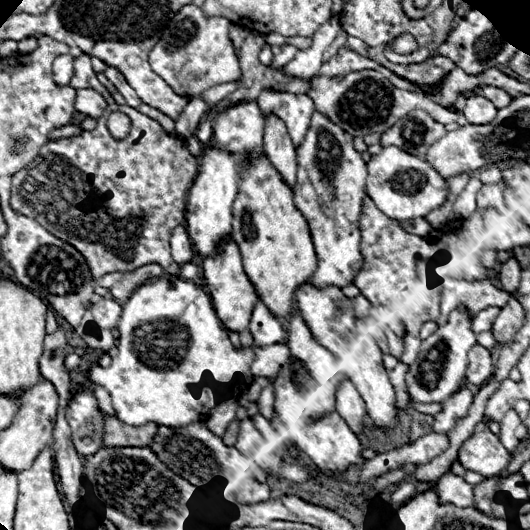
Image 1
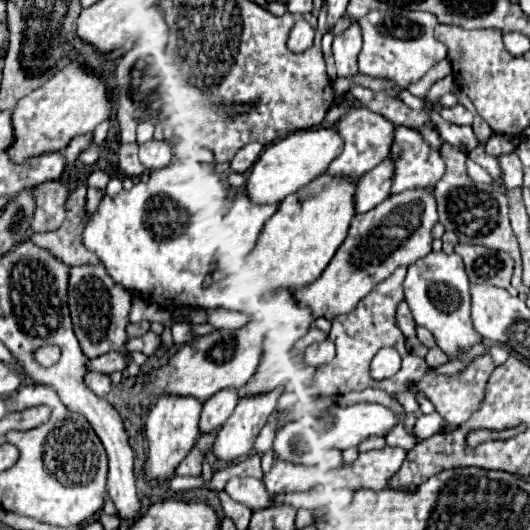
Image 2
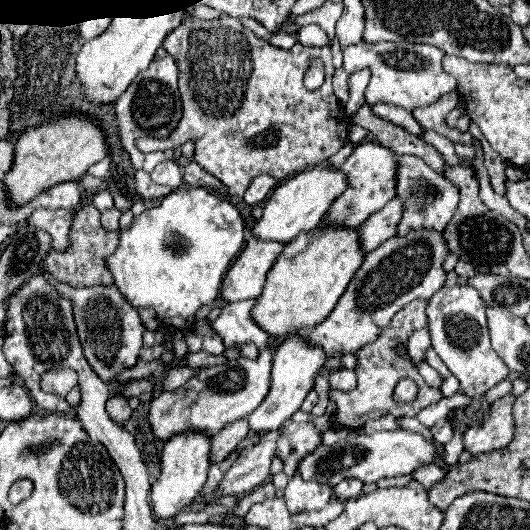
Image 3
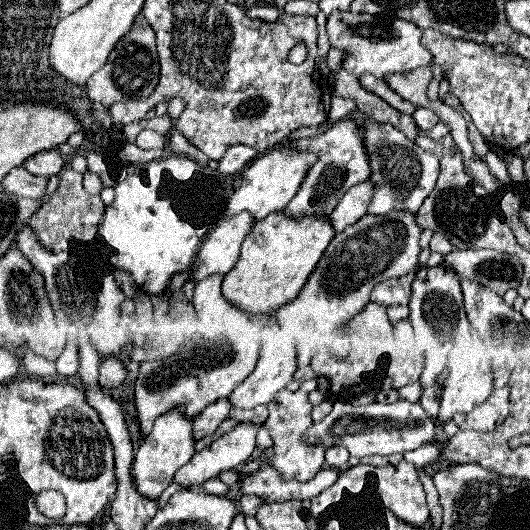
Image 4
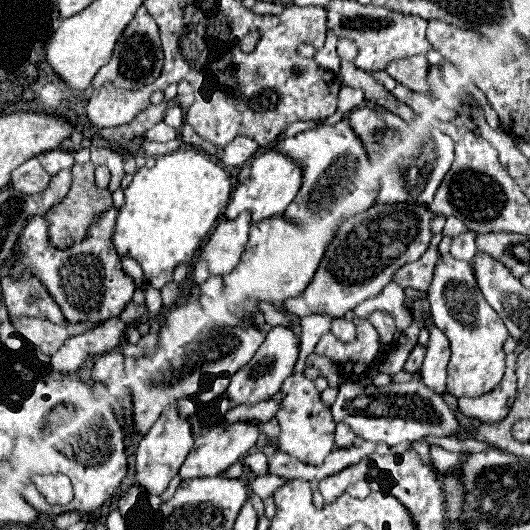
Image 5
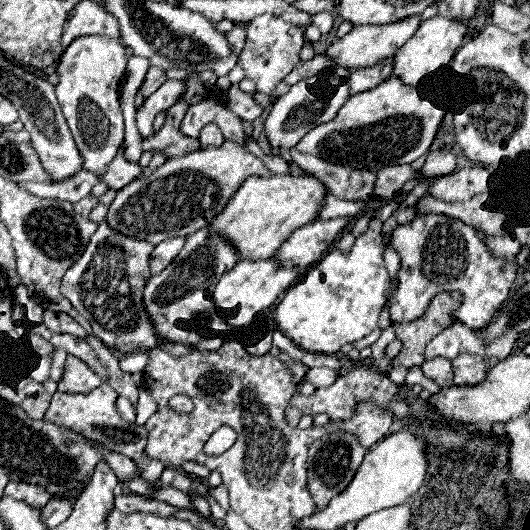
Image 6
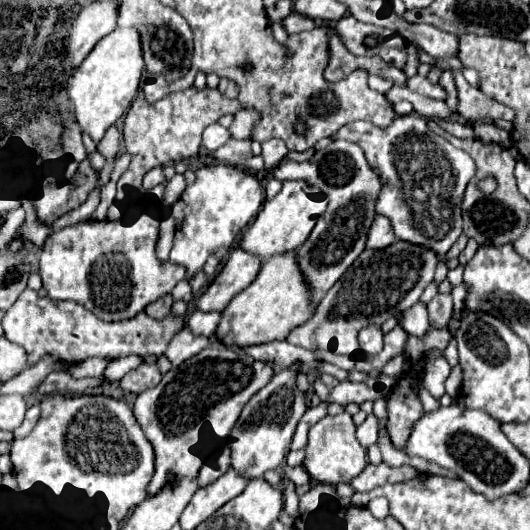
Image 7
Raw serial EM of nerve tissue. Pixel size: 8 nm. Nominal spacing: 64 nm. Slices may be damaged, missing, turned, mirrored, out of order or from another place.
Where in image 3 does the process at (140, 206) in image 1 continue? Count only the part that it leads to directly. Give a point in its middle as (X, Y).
(246, 107)

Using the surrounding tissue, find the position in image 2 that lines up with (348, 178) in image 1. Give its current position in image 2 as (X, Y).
(406, 245)

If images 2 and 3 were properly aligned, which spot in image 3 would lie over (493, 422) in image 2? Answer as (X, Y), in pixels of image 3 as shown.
(513, 452)

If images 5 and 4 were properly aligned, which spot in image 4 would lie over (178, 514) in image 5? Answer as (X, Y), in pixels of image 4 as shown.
(170, 528)

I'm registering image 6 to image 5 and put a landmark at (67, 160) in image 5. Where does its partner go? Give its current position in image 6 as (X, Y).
(426, 373)

